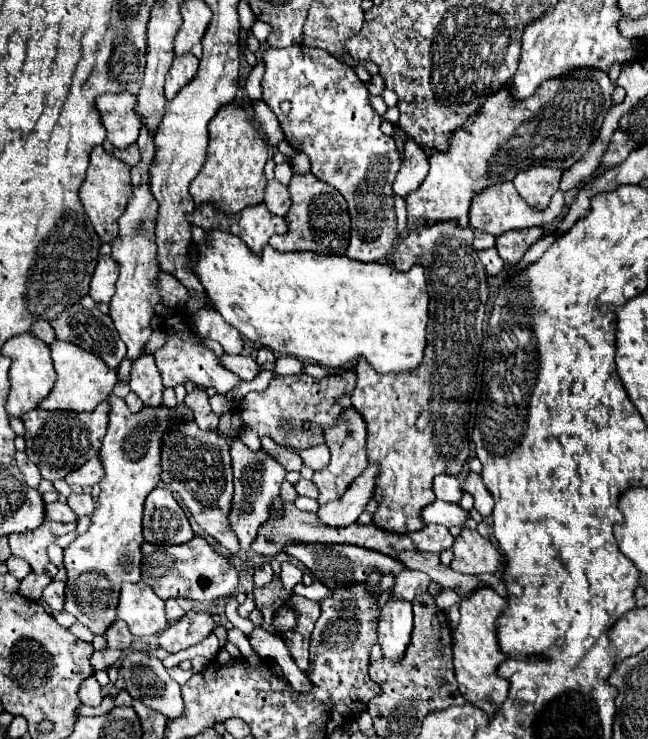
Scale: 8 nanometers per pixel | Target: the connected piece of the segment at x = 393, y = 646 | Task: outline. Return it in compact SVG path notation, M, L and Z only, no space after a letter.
M390 599L380 611L377 635L382 655L392 661L400 661L410 645L412 635L412 605L408 601Z

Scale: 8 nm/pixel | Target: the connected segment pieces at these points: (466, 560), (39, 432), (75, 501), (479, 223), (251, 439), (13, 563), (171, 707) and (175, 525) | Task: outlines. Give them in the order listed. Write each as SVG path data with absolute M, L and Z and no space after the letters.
M464 527L462 533L454 541L454 559L452 569L456 573L466 575L482 575L496 573L504 567L502 553L494 547L494 543L482 537L478 531Z
M102 401L92 413L74 411L44 411L34 409L22 417L26 425L26 455L38 465L40 473L48 481L64 479L74 469L80 469L92 457L98 457L102 447L102 437L106 435L110 415L110 403Z
M72 493L68 497L68 505L76 513L76 517L92 515L92 511L94 511L94 501L92 501L92 495L88 495L88 493L80 493L80 495Z
M498 183L498 185L492 185L492 187L484 189L480 195L476 195L472 199L470 217L472 217L472 227L474 229L480 229L484 233L490 233L490 235L498 237L502 233L526 229L526 227L532 227L532 225L550 225L554 219L560 217L562 209L564 209L564 193L562 191L554 193L550 205L540 211L540 209L534 209L532 205L526 205L526 201L522 201L520 193L514 189L512 183Z
M249 427L241 428L241 431L245 431L239 434L241 441L252 451L258 451L261 448L261 441L259 440L260 438L258 437L258 435Z
M10 557L8 561L6 561L6 565L8 565L8 571L20 581L20 579L24 579L32 569L30 569L30 565L24 561L24 559L20 559L20 557Z
M130 651L122 661L120 661L120 673L124 675L124 687L126 691L142 701L144 705L152 707L154 711L166 715L166 717L180 717L184 709L182 701L182 691L180 685L168 675L168 669L162 665L160 659L148 657L146 651Z
M156 487L144 505L144 539L154 545L180 545L194 537L190 521L172 493Z

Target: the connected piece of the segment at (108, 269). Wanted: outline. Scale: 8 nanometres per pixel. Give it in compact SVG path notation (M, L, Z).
M100 255L96 271L92 275L92 283L90 283L90 297L96 303L110 303L110 299L114 295L116 279L118 279L116 261L108 255Z

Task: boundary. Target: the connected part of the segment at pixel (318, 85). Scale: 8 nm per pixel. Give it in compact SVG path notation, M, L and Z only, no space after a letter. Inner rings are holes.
M302 44L284 47L284 49L268 47L264 51L264 61L266 61L266 71L262 79L262 99L278 115L278 121L286 135L288 145L300 153L306 153L312 163L312 173L320 181L336 187L348 201L352 231L350 231L350 245L346 249L346 255L350 259L358 259L366 263L384 259L396 241L396 213L394 213L392 183L402 165L402 155L396 147L394 137L382 133L380 115L370 105L370 93L366 85L358 79L352 67L342 65L338 59L330 57L330 53L320 48ZM282 101L292 103L292 109L288 115L280 111Z

